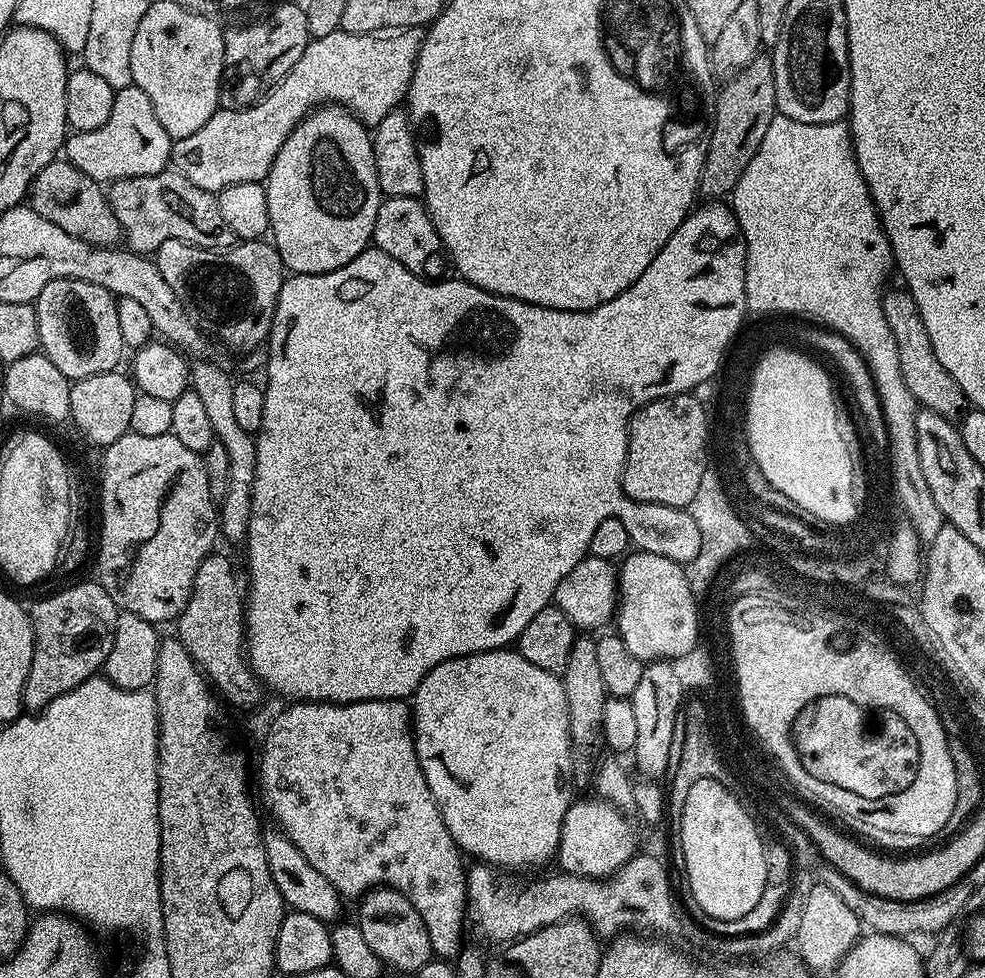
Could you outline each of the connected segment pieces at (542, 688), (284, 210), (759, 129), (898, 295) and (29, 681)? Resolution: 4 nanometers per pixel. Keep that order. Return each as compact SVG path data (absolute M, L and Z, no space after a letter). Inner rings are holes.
M497 650L495 652L475 652L473 656L459 656L453 660L442 662L422 678L410 697L412 713L412 731L416 742L418 762L422 766L422 774L426 774L426 782L430 786L430 794L442 814L442 822L446 822L446 830L460 847L461 853L468 852L473 861L500 868L536 868L539 864L550 861L557 855L560 840L560 828L569 805L568 788L564 785L564 771L572 760L574 745L571 730L568 728L568 708L566 693L563 690L563 679L555 672L542 670L542 666L534 666L534 662L526 662L516 650Z
M321 106L309 112L288 135L286 142L282 142L282 150L278 150L272 169L268 171L266 187L270 240L279 250L289 273L313 276L333 272L358 258L358 254L372 244L374 218L378 218L382 193L369 129L349 109Z
M767 55L753 56L743 68L727 77L723 84L724 89L721 87L717 91L714 101L712 131L708 134L708 152L704 156L704 165L700 175L698 192L704 198L724 198L734 190L738 178L742 178L742 170L746 170L746 166L750 166L750 158L754 158L758 146L762 146L762 137L766 134L770 122L778 114L776 91L774 90L774 70L772 61Z
M907 290L885 291L882 310L886 314L890 334L894 334L894 342L898 342L898 363L902 365L902 378L906 378L906 390L914 394L920 408L928 408L934 414L947 418L959 417L966 408L964 392L958 382L950 378L950 370L946 370L942 362L938 362L938 354L934 354L934 346L930 346L930 334L926 334L922 314L918 314L914 298Z
M92 582L72 584L53 596L42 597L36 605L31 605L30 615L34 634L34 658L30 662L30 674L24 683L23 707L29 713L36 714L47 708L50 702L54 702L54 698L82 686L82 682L86 682L103 669L110 654L110 646L114 646L118 609L104 587L98 582Z

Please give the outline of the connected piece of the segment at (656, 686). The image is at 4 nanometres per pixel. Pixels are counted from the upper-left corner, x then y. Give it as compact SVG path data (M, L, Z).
M654 660L645 667L642 679L631 696L634 706L634 718L638 722L638 742L634 742L630 759L636 763L640 776L645 781L659 781L659 776L669 775L670 740L673 737L674 722L680 711L680 688L676 683L681 677L671 668L668 660Z

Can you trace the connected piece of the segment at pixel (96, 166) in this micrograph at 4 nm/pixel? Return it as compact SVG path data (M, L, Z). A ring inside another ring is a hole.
M133 86L116 89L114 110L110 110L106 123L98 126L98 130L72 132L62 152L68 163L85 172L92 180L111 182L153 176L165 171L172 159L173 143L172 137L162 130L162 122L158 122L158 114L154 114L150 98Z

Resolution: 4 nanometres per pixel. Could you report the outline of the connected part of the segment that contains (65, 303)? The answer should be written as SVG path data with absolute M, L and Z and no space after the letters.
M55 280L45 286L42 294L38 294L34 307L38 318L40 348L43 355L48 356L50 362L54 362L54 366L58 366L58 370L62 370L69 381L75 382L87 376L113 371L119 365L116 363L126 355L122 330L118 327L116 302L117 297L102 286L81 280Z

